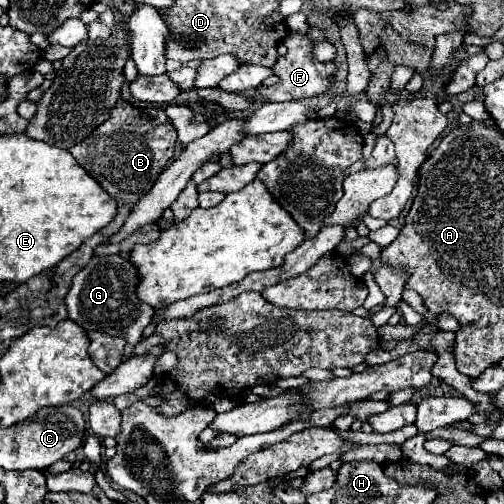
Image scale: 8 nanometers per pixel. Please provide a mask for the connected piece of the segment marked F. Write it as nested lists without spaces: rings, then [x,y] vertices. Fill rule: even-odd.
[[[287,36],[283,40],[283,44],[287,46],[287,56],[279,56],[275,66],[273,66],[273,74],[279,76],[279,84],[275,86],[259,86],[257,88],[257,96],[263,102],[285,102],[285,100],[301,100],[301,98],[311,98],[311,96],[319,96],[325,90],[329,90],[331,86],[331,76],[335,72],[335,64],[333,62],[315,62],[311,58],[311,40],[307,36]]]

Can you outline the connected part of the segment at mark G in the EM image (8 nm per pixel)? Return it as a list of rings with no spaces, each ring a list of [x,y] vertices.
[[[115,254],[115,256],[93,256],[91,262],[81,272],[77,272],[73,278],[73,286],[71,286],[67,300],[65,300],[67,314],[73,322],[77,322],[85,330],[99,330],[99,332],[109,334],[109,336],[123,336],[127,342],[125,358],[131,358],[135,344],[143,340],[143,330],[151,322],[151,316],[153,316],[153,308],[137,298],[137,286],[139,286],[137,268],[127,258],[123,258],[119,254]]]

